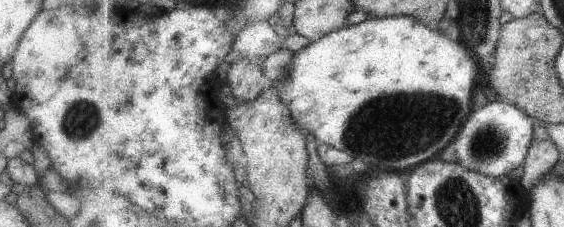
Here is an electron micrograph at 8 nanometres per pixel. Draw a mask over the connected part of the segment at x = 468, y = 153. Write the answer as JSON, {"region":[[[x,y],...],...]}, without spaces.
{"region":[[[496,100],[473,112],[450,148],[456,152],[457,162],[467,170],[471,167],[492,177],[502,177],[525,164],[535,131],[535,119],[526,110],[507,100]]]}

